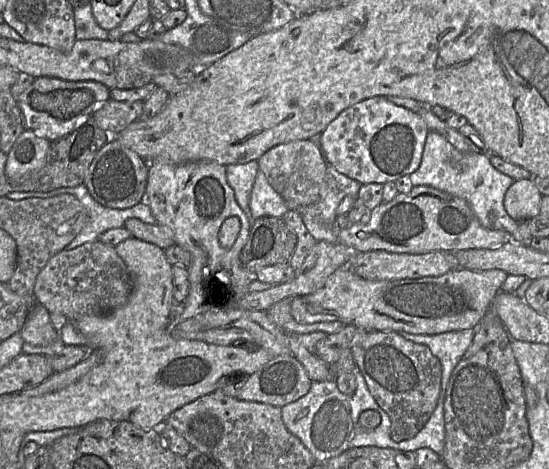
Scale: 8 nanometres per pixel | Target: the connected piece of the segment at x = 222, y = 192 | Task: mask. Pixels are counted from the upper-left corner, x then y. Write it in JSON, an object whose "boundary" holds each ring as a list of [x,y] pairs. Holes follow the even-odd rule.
{"boundary":[[[200,160],[174,165],[166,162],[149,162],[148,178],[145,190],[145,201],[149,205],[157,224],[172,233],[175,245],[190,253],[190,264],[187,267],[189,293],[182,305],[181,314],[173,314],[173,319],[186,320],[209,311],[210,306],[201,304],[200,295],[209,294],[214,289],[220,289],[225,294],[225,283],[234,280],[233,295],[239,300],[246,293],[249,284],[255,279],[252,273],[241,267],[239,255],[247,242],[250,224],[247,215],[236,202],[234,191],[226,179],[226,167],[214,161]],[[229,217],[237,217],[240,230],[237,239],[230,249],[223,248],[218,239],[223,222]]]}

